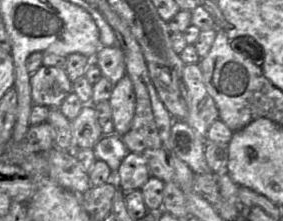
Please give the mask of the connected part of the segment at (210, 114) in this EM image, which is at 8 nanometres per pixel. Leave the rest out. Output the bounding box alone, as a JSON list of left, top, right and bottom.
[183,63,219,139]

